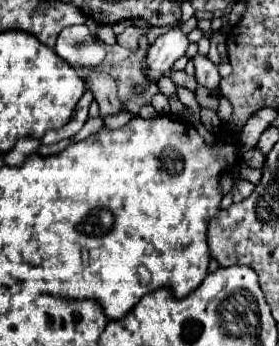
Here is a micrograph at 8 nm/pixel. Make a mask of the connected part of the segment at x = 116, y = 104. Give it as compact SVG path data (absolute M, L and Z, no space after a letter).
M92 71L90 77L88 77L88 85L92 89L94 99L100 105L100 115L102 117L116 115L116 113L124 111L124 105L122 105L122 101L116 95L116 81L108 73Z

